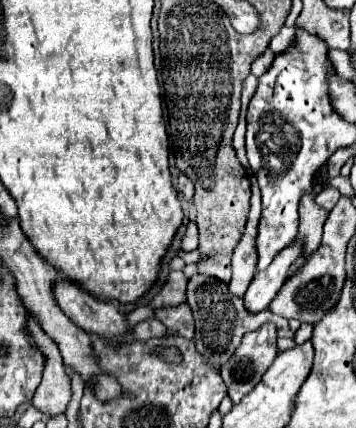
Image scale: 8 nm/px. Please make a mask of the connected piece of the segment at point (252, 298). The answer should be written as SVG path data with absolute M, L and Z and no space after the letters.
M295 242L291 248L285 248L285 252L279 252L277 260L273 260L273 264L265 272L255 274L243 298L243 304L249 312L261 312L269 308L271 300L277 296L277 292L285 284L285 272L289 270L289 264L293 264L293 260L299 254L301 254L301 246Z

